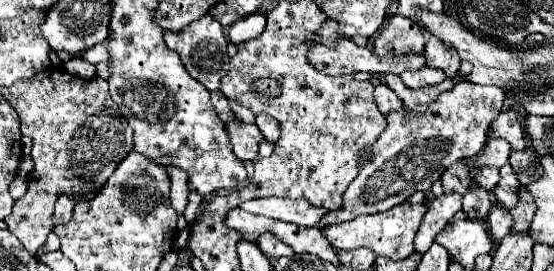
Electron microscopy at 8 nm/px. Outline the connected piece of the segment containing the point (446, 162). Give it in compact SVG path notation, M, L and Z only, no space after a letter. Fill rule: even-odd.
M462 80L454 90L440 94L438 102L430 106L426 114L408 110L410 122L398 118L398 114L390 114L390 118L386 118L388 128L382 132L378 146L374 146L374 158L362 166L360 176L348 186L342 210L328 212L328 218L324 218L322 224L332 226L362 214L386 212L392 206L406 202L418 190L428 192L452 164L482 148L482 142L486 142L486 126L500 114L502 104L504 90L498 86L480 86Z

